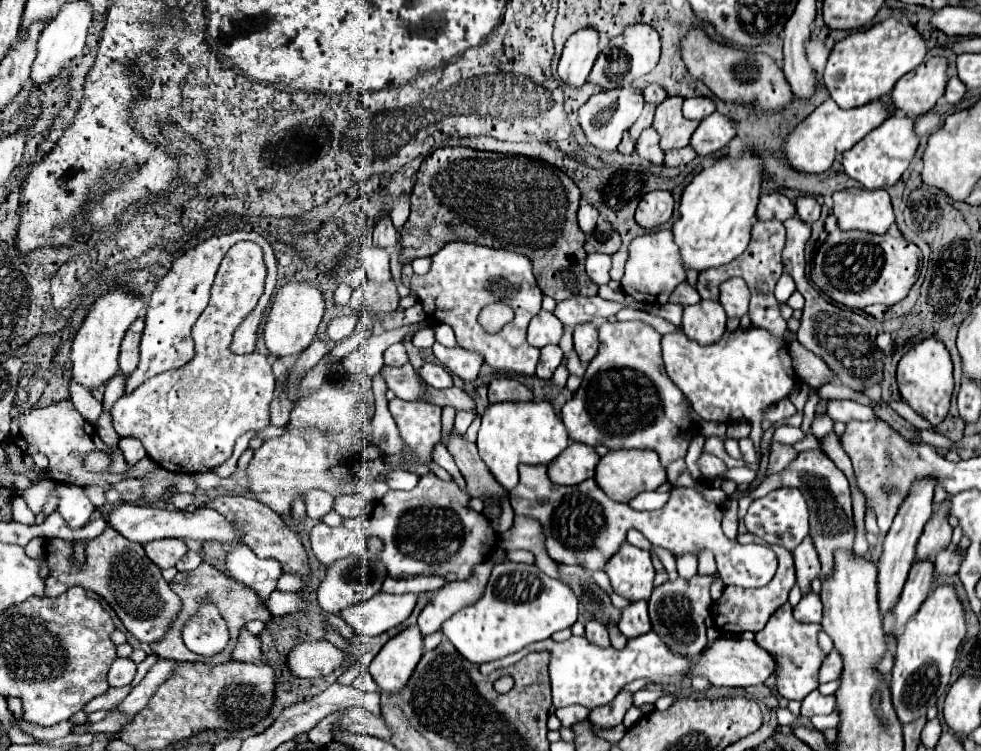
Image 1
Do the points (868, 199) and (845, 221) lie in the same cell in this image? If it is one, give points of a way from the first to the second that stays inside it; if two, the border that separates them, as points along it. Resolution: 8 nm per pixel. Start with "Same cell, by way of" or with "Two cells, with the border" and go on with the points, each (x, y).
Same cell, by way of (858, 212)

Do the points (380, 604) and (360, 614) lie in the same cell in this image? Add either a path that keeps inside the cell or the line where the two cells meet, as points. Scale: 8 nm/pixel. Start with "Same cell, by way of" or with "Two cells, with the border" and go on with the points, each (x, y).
Same cell, by way of (370, 611)

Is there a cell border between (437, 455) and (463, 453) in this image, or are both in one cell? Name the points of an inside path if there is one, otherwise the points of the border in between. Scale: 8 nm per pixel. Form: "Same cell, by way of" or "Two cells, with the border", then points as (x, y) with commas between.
Two cells, with the border (446, 446), (448, 452), (454, 457), (456, 466), (458, 466), (465, 478), (466, 489)

